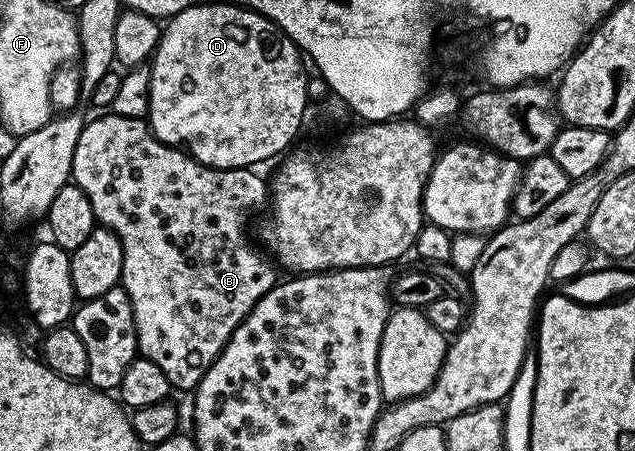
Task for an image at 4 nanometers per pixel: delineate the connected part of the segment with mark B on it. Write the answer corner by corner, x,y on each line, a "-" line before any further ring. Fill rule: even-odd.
105,111
97,116
101,117
95,118
94,121
86,120
81,126
79,143
75,143
72,184
78,185
83,191
83,195
87,195
87,199
91,199
94,222
102,229
111,229
121,241
123,271
121,272
120,288
125,289
127,299
131,299
131,311
135,315
135,331
137,332
137,347
140,356
151,359
151,363
155,363
155,367
162,369
163,375
167,375
170,386
174,390
196,390
197,385
203,379
203,375
211,367
211,363
215,363
215,359
231,339
235,327
239,327
239,323
252,311
255,303
259,303
259,299
263,299
263,295
267,295
267,291
271,291
273,286
278,284
278,270
275,268
274,262
269,259
264,261
257,254
256,247
249,242
248,235
241,230
245,225
245,216
252,209
266,204
271,193
270,186
267,184
266,178
264,181
252,168
213,169
201,161
196,161
195,158
189,156
186,150
180,147
164,145
162,141
158,141
152,129
142,118
119,115
112,111

